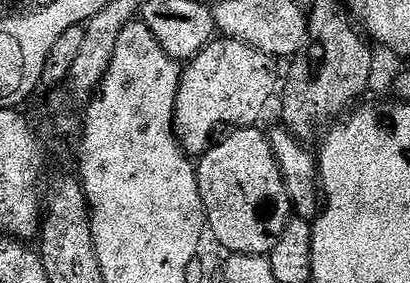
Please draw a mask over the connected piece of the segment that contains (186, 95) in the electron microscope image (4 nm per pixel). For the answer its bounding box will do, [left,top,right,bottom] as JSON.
[175,38,277,158]

